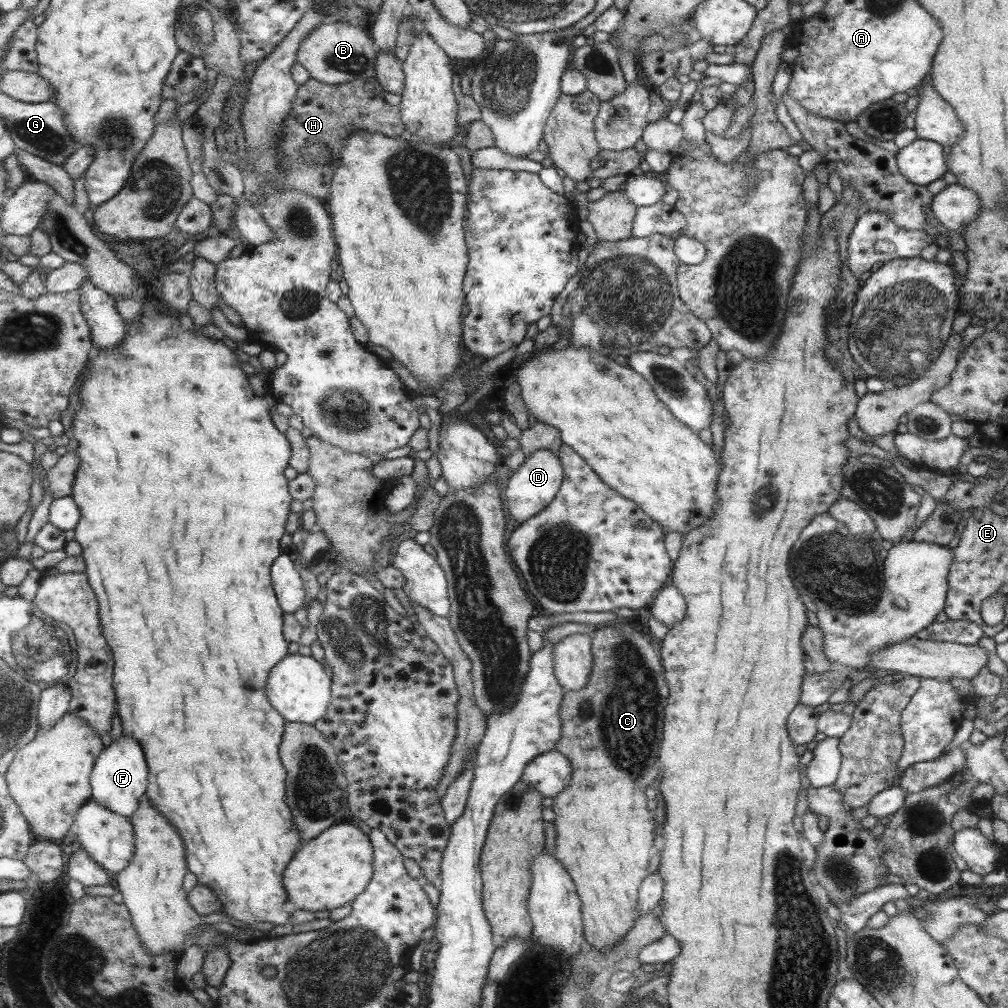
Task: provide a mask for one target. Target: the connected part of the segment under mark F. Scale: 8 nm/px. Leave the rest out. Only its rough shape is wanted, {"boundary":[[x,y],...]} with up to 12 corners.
{"boundary":[[133,738],[105,747],[92,798],[131,819],[148,786]]}

